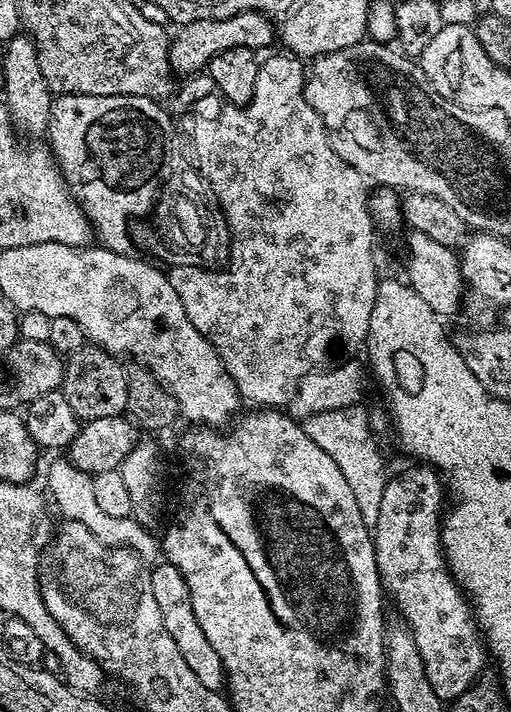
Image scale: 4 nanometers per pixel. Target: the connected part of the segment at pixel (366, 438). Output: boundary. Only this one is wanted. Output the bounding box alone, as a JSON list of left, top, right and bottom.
[303,405,388,530]

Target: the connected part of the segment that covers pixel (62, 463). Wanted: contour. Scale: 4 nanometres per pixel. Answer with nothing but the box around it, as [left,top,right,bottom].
[48,457,160,562]

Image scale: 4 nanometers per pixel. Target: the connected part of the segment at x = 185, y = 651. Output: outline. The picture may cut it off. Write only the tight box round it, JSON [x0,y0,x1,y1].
[150,562,226,692]

